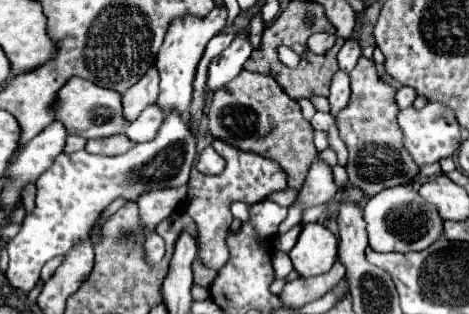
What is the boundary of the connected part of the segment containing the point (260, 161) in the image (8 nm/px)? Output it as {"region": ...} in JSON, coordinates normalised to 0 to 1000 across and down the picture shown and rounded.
{"region":[[[475,443],[454,449],[458,481],[484,513],[484,538],[463,564],[420,564],[420,551],[407,551],[403,564],[403,602],[399,602],[399,678],[412,691],[420,736],[424,736],[424,825],[446,857],[471,857],[484,838],[484,780],[480,755],[488,736],[488,717],[497,704],[497,685],[488,672],[488,653],[497,640],[518,640],[527,653],[561,640],[574,615],[608,602],[612,596],[612,557],[603,557],[603,538],[595,519],[578,519],[578,506],[561,506],[557,494],[544,494],[535,481],[501,481],[488,455],[475,455]]]}

